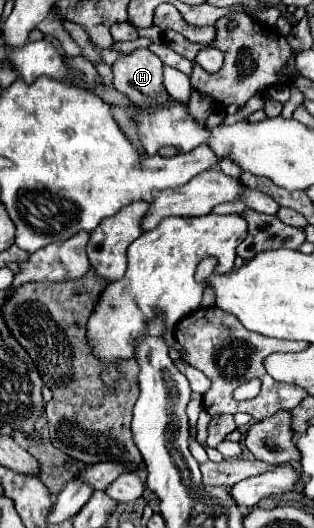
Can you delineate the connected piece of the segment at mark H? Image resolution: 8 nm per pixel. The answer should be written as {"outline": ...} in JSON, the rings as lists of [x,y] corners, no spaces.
{"outline":[[[147,48],[135,50],[133,54],[117,60],[113,64],[113,74],[113,86],[135,104],[155,102],[165,88],[163,64]]]}

